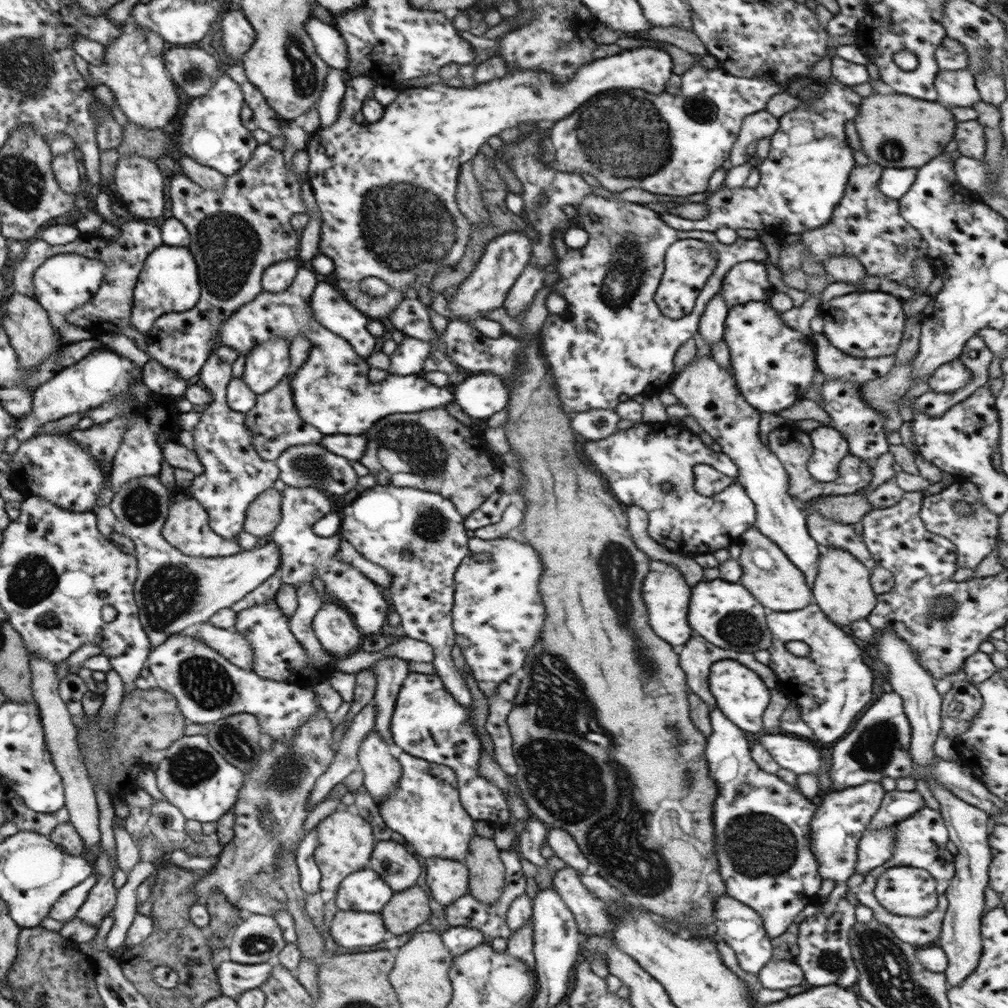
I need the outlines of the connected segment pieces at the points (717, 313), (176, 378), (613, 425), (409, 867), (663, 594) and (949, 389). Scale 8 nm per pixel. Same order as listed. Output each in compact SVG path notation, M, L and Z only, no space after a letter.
M718 293L706 305L705 311L699 320L698 332L708 346L723 339L725 320L730 308L726 306L723 296Z
M150 358L142 374L142 383L152 392L153 395L178 397L187 392L186 382L176 372L168 370L160 362Z
M586 410L572 416L572 428L586 440L604 440L615 434L620 418L612 410Z
M380 840L375 844L369 869L374 870L393 892L412 888L422 874L416 858L402 844L392 840Z
M649 560L650 570L648 576L644 578L644 602L648 608L648 620L652 630L666 640L672 646L682 646L690 640L694 634L688 624L688 609L691 601L691 588L686 584L684 575L680 574L680 569L674 565L657 561Z
M958 358L938 367L929 378L928 388L936 393L952 393L970 384L971 380L970 371Z

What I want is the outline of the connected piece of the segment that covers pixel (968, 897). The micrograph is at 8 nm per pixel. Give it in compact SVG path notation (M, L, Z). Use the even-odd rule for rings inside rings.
M926 775L923 780L928 784L934 798L940 803L940 814L949 832L949 839L958 847L955 856L955 876L947 891L949 902L945 912L941 935L936 944L944 949L947 967L943 972L952 987L964 984L964 980L977 968L983 951L980 936L981 920L986 910L985 889L989 886L989 869L993 857L989 846L989 814L945 789L934 777Z

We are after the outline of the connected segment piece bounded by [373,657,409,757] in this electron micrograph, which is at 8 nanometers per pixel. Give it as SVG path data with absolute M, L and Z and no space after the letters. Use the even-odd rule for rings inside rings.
M390 657L380 660L373 667L377 684L373 696L377 708L373 730L380 734L383 741L387 742L392 756L395 757L402 754L403 750L393 741L391 716L400 687L409 673L408 664L406 660Z

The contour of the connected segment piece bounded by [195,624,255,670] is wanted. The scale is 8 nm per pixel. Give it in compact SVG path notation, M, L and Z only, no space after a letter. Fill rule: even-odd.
M204 624L195 632L195 638L200 638L208 647L218 651L224 658L244 670L251 670L255 665L255 655L252 643L236 630L224 630L217 626Z

